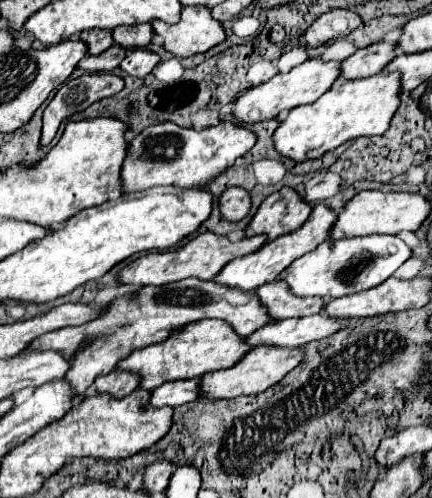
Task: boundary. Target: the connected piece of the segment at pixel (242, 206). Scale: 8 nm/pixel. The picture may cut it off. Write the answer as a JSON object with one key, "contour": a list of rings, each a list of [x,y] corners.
{"contour":[[[227,188],[219,198],[219,210],[229,222],[243,220],[251,210],[251,196],[245,188]]]}

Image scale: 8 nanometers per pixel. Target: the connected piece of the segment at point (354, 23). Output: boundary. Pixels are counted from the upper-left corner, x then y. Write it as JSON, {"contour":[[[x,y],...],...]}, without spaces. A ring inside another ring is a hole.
{"contour":[[[333,8],[333,10],[321,14],[321,16],[309,26],[309,30],[305,32],[305,42],[307,42],[307,46],[317,48],[317,46],[323,46],[323,44],[329,42],[329,40],[347,36],[347,34],[353,32],[359,24],[361,24],[361,18],[357,16],[357,12]]]}

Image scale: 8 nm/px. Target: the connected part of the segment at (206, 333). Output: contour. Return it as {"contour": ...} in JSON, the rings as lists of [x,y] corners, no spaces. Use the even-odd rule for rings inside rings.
{"contour":[[[201,320],[195,324],[189,324],[183,332],[171,336],[169,340],[161,344],[153,344],[141,350],[133,350],[127,358],[123,358],[117,368],[121,370],[133,370],[141,374],[141,388],[153,390],[169,380],[187,380],[187,378],[201,378],[207,372],[215,372],[221,368],[231,368],[249,352],[249,344],[245,344],[245,338],[237,336],[233,328],[229,328],[223,320]]]}

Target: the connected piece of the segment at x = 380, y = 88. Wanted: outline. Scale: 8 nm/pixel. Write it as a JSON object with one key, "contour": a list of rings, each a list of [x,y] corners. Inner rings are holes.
{"contour":[[[379,72],[369,78],[357,78],[347,82],[337,80],[333,88],[327,90],[319,100],[315,100],[313,104],[297,106],[289,112],[289,116],[281,122],[273,136],[275,148],[287,158],[303,162],[309,158],[319,158],[347,140],[383,134],[399,108],[399,94],[401,94],[399,72]]]}

